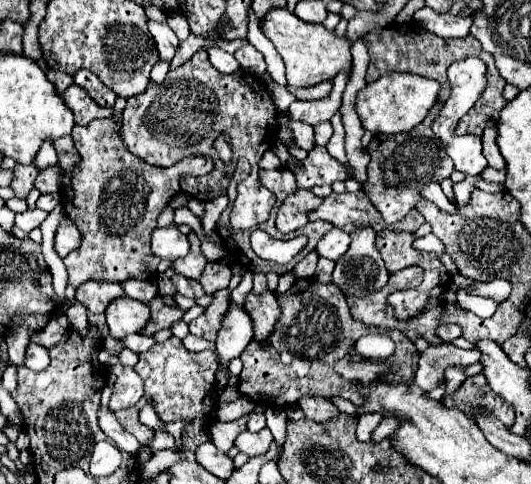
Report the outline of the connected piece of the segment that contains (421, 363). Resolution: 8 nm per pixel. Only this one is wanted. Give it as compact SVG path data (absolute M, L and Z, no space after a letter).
M438 344L438 346L428 346L424 352L420 352L418 360L418 372L414 382L430 392L444 380L444 370L448 366L470 366L480 360L480 352L476 348L472 350L462 350L452 344Z

